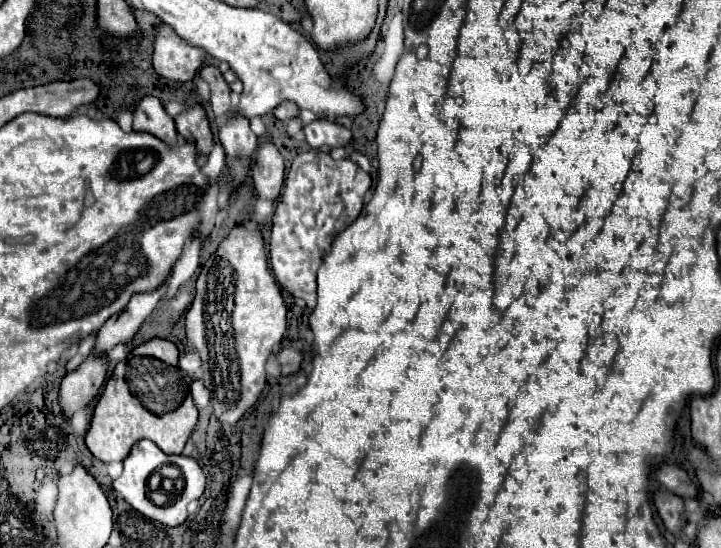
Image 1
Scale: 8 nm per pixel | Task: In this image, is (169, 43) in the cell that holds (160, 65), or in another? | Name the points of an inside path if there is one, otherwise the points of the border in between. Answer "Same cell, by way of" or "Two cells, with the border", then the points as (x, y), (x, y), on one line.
Same cell, by way of (163, 54)

